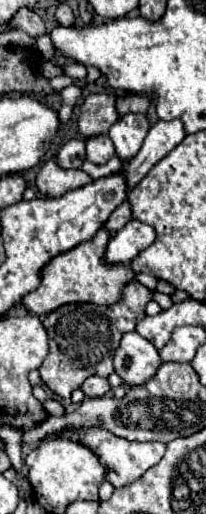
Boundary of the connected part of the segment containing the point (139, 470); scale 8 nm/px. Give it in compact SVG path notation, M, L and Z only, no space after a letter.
M66 429L62 431L62 437L68 437L68 439L76 439L80 443L84 443L86 447L90 447L100 459L102 463L110 469L106 479L114 485L114 487L126 487L128 483L140 479L150 467L154 467L162 457L164 457L164 451L166 451L166 445L162 443L138 443L138 441L126 441L126 439L118 439L116 435L112 435L110 431L104 431L104 429L80 429L80 431L74 431L74 429Z

